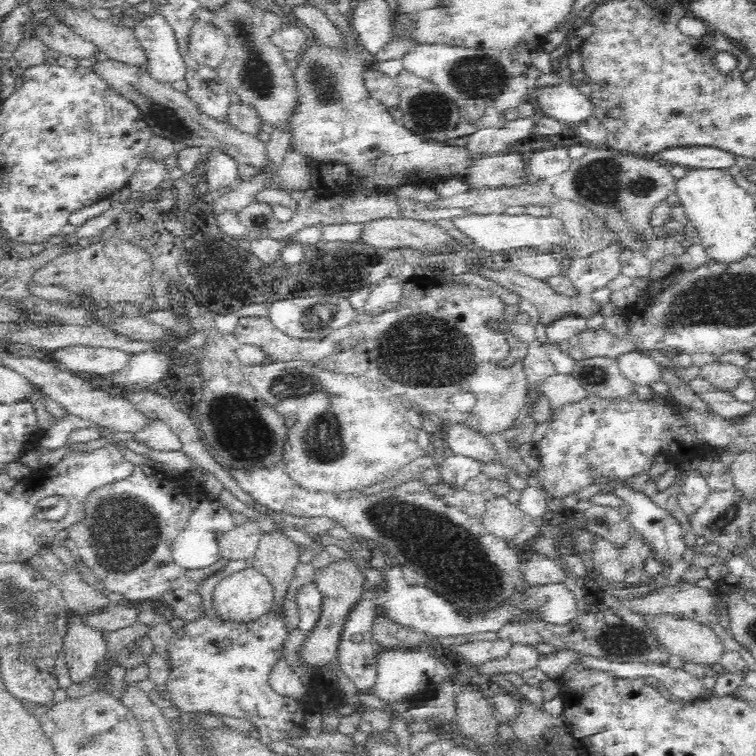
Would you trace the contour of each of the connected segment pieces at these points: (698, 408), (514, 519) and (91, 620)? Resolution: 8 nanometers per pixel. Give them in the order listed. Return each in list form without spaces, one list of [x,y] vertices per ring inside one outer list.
[[[662,366],[662,381],[668,385],[669,396],[676,400],[677,405],[686,406],[698,414],[712,414],[710,405],[702,400],[689,384],[680,379],[672,368]]]
[[[495,497],[485,502],[485,513],[481,522],[490,534],[509,542],[524,527],[524,515],[506,498]]]
[[[120,601],[112,603],[100,614],[84,616],[84,623],[109,633],[132,626],[138,620],[140,611],[140,604],[129,604],[126,601]]]

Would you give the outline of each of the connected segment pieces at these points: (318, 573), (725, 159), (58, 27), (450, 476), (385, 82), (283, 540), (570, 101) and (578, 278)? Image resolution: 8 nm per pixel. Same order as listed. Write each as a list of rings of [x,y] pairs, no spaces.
[[[353,555],[347,560],[335,560],[324,568],[315,570],[314,583],[322,595],[322,616],[318,624],[307,634],[307,638],[298,652],[298,658],[316,670],[322,666],[332,665],[335,662],[338,646],[344,626],[348,622],[350,612],[358,606],[358,602],[364,598],[367,586],[366,573],[361,558]]]
[[[686,146],[684,148],[670,148],[658,152],[658,156],[667,164],[679,165],[685,168],[730,168],[736,164],[736,154],[712,146]]]
[[[64,22],[39,25],[34,28],[33,34],[38,35],[46,45],[64,57],[84,60],[84,58],[92,58],[100,52],[100,48],[96,44],[76,33]]]
[[[450,454],[445,455],[445,459],[440,468],[440,484],[463,487],[475,477],[480,475],[481,462],[469,456]]]
[[[369,67],[363,72],[363,83],[368,96],[388,109],[396,109],[399,105],[399,86],[397,81],[388,78],[383,72]]]
[[[280,531],[264,532],[252,558],[254,569],[262,571],[274,585],[274,606],[272,611],[282,611],[281,600],[287,590],[293,587],[294,572],[300,564],[301,546]]]
[[[557,84],[543,88],[532,87],[528,90],[528,97],[535,97],[544,114],[557,121],[580,126],[588,118],[595,116],[594,103],[580,93],[571,84]]]
[[[615,240],[603,250],[574,259],[565,272],[578,289],[578,294],[589,294],[605,288],[621,274],[621,242]]]

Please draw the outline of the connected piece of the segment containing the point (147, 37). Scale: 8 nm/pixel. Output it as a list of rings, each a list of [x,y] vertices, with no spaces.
[[[162,14],[136,20],[134,34],[148,55],[148,70],[160,82],[176,82],[187,73],[187,59],[180,52],[172,25]]]

